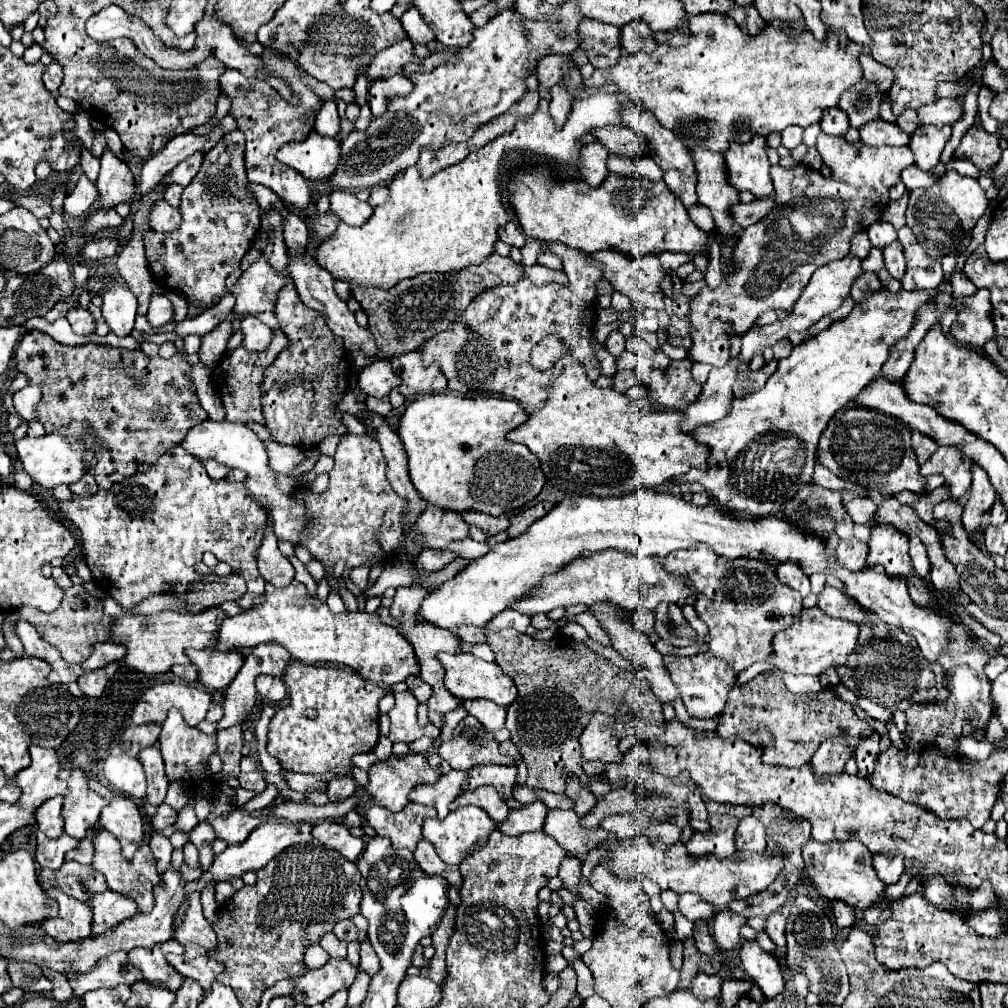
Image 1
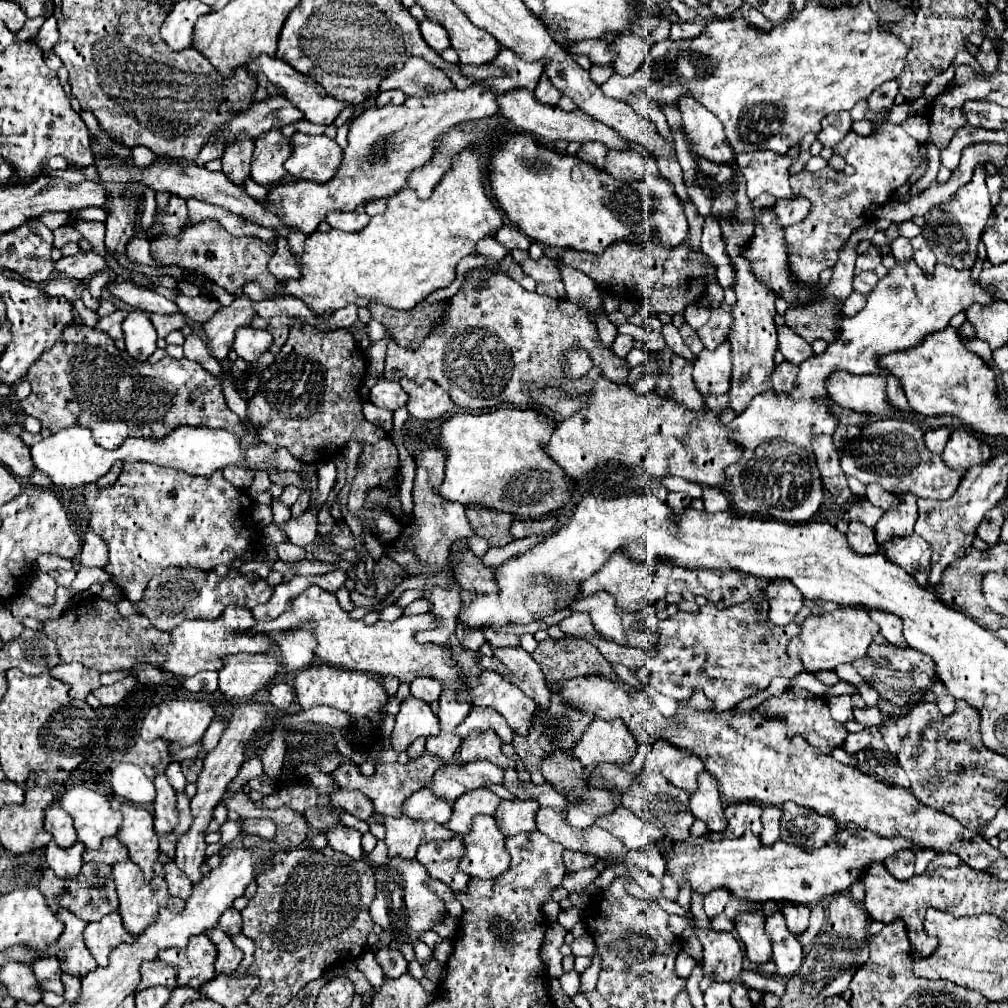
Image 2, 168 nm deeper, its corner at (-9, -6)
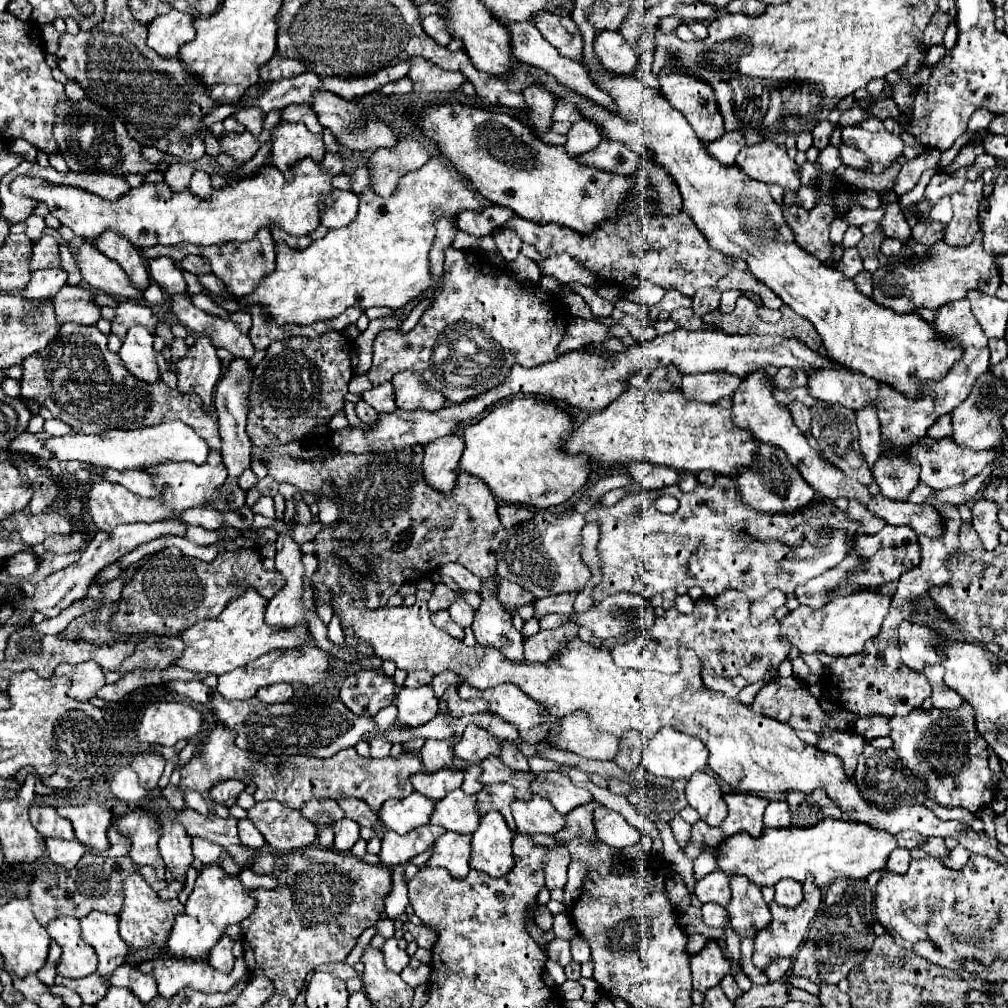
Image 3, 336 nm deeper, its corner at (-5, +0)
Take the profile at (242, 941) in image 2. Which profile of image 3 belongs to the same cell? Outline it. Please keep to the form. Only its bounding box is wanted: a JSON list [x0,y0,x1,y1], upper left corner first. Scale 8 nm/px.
[144,959,248,999]

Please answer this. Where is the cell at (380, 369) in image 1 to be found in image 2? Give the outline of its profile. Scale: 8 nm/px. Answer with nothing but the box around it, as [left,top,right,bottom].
[370,379,408,411]

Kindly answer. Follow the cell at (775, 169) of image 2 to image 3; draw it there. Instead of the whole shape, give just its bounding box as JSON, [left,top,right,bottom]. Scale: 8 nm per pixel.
[736,141,800,191]

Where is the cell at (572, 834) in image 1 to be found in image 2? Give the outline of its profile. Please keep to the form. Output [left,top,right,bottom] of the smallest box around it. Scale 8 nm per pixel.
[536,809,626,863]

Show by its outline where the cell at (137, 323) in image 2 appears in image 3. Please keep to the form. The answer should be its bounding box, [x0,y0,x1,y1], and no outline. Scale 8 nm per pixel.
[120,325,160,383]

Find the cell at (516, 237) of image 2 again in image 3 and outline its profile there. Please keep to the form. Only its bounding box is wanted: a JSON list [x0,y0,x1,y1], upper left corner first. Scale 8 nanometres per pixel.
[492,229,522,261]

